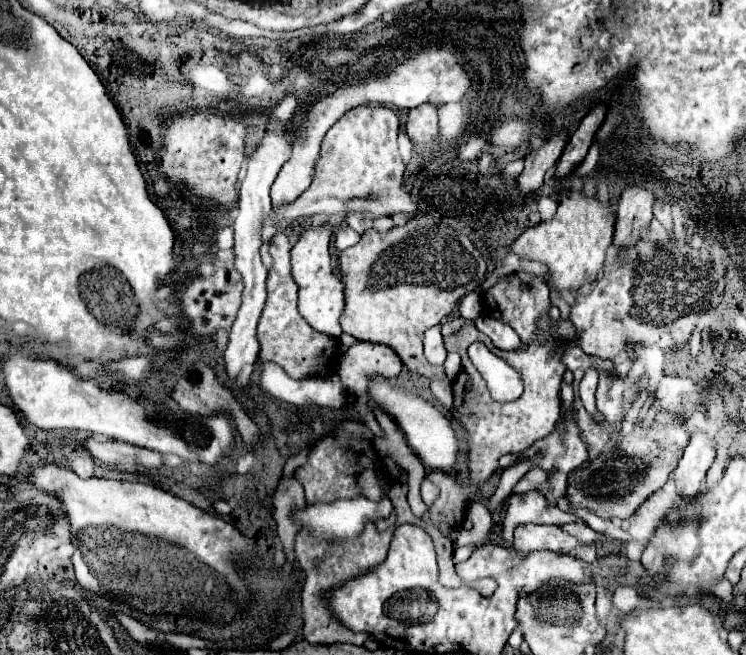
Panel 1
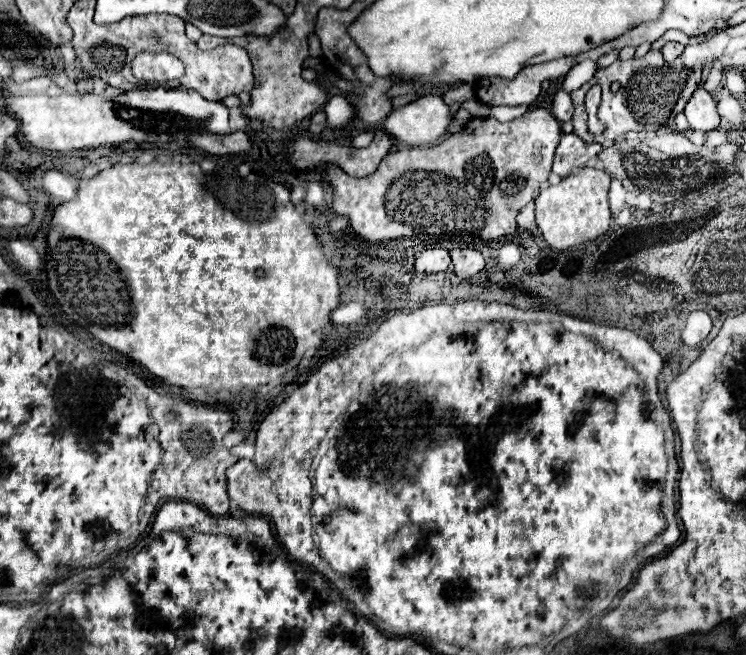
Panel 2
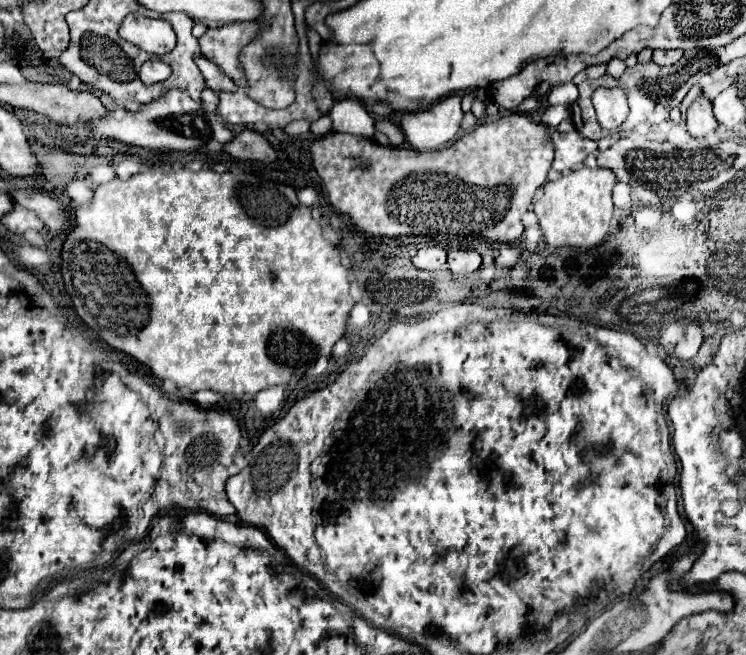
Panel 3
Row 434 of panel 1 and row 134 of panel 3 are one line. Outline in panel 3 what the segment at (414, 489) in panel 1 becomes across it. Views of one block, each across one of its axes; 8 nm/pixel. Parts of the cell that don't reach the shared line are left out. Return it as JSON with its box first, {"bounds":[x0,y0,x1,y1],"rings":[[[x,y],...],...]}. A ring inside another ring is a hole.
{"bounds":[376,120,404,146],"rings":[[[384,120],[376,122],[376,132],[386,134],[392,146],[398,146],[398,144],[402,144],[402,142],[404,142],[404,134],[402,134],[402,130],[400,130],[398,126],[394,126],[392,122],[384,122]]]}

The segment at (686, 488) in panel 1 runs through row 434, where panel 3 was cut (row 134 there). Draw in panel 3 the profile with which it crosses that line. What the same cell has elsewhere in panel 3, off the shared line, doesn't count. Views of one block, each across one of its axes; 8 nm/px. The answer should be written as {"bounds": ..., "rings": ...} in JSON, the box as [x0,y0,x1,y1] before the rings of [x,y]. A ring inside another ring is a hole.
{"bounds":[686,98,718,138],"rings":[[[706,98],[694,100],[688,108],[686,124],[688,124],[688,132],[694,138],[704,138],[708,132],[716,130],[718,122],[714,120],[714,114],[712,114],[712,102]]]}

